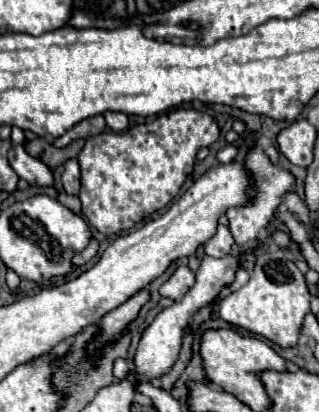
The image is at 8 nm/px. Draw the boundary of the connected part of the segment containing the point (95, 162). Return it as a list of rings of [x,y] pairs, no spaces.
[[[176,109],[148,125],[134,125],[122,133],[90,137],[78,155],[82,169],[82,215],[104,235],[118,235],[142,219],[164,209],[192,173],[198,147],[212,145],[220,135],[216,121],[194,109]]]

